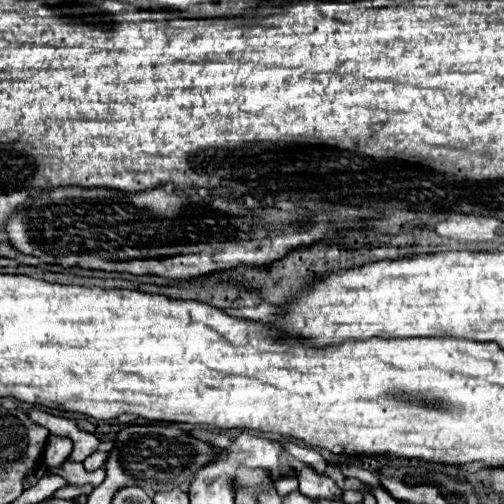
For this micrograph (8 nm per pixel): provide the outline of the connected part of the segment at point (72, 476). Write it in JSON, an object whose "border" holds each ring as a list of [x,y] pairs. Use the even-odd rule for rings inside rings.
{"border":[[[65,461],[61,467],[53,467],[49,471],[55,471],[57,475],[61,475],[69,485],[99,485],[105,479],[105,471],[97,469],[97,471],[85,471],[83,463],[71,463]]]}

